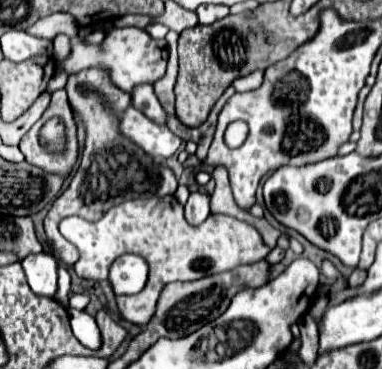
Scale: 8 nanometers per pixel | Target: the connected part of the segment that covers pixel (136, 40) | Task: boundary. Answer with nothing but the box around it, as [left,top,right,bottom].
[57,27,167,93]

